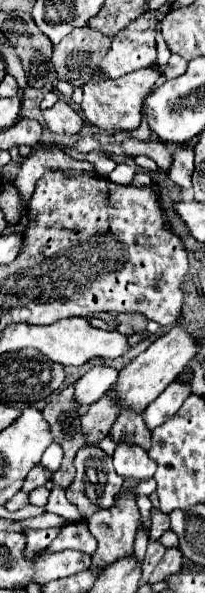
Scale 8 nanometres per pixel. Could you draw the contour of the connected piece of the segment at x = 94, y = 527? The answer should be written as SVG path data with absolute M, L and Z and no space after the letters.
M125 492L121 498L117 498L115 506L109 510L97 510L93 516L87 518L87 526L91 530L91 534L97 540L97 550L91 556L91 570L105 570L107 566L111 566L113 562L127 558L133 554L133 542L135 542L135 534L137 534L137 522L141 520L139 510L135 506L135 496L129 492Z

